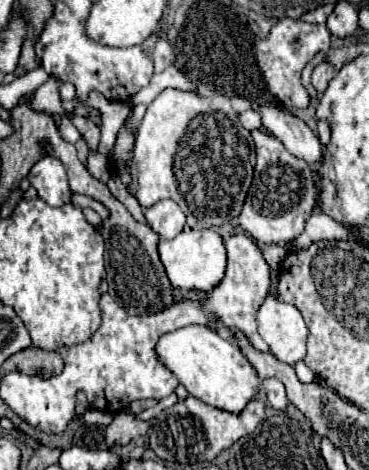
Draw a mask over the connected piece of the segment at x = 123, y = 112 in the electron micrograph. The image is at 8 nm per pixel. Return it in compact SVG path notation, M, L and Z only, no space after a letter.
M92 91L89 94L89 101L85 102L87 107L96 108L101 112L98 151L104 155L107 155L113 147L117 133L130 113L130 106L127 102L115 104L116 102L107 100L96 91Z

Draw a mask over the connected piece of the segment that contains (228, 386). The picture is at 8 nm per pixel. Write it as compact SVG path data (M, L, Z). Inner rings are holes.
M189 325L161 335L155 355L165 367L169 367L169 371L173 371L179 383L187 387L189 395L217 409L239 413L251 401L251 397L257 395L255 387L259 379L251 363L235 343L229 343L207 325Z

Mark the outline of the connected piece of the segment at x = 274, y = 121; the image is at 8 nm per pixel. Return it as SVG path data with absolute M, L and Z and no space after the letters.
M263 105L259 111L263 125L287 147L291 155L307 161L309 165L315 165L323 159L323 145L305 121L291 115L287 109L273 105Z

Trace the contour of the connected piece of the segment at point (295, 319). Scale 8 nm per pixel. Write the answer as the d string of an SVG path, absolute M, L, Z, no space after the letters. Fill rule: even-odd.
M267 297L257 313L259 335L269 345L271 353L295 367L307 355L307 325L297 307Z

